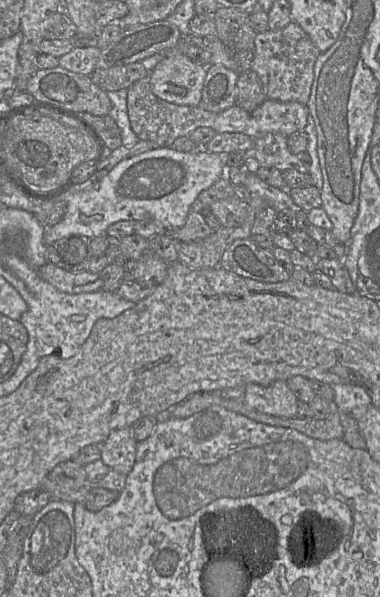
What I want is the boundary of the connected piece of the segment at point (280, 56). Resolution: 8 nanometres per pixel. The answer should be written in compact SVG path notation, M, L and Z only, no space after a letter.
M296 22L277 30L258 33L251 70L260 78L267 99L280 102L308 103L314 80L314 64L319 55L306 32Z

